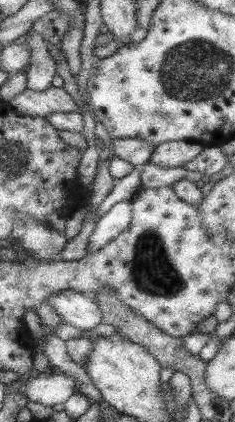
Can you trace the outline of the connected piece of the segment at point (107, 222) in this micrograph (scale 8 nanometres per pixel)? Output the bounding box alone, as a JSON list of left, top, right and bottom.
[86,201,131,254]

